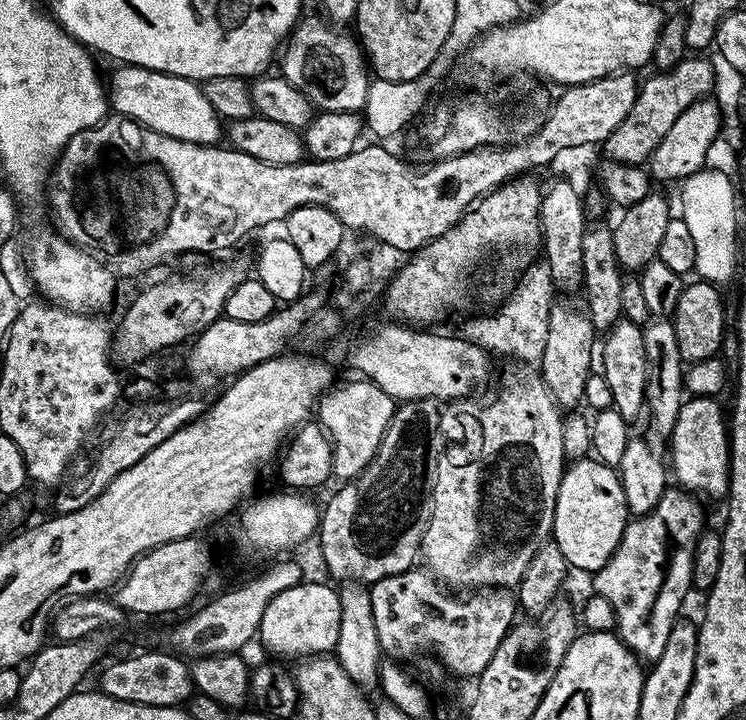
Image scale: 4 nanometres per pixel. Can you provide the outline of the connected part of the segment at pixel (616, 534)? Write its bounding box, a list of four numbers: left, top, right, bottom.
[551,458,629,574]

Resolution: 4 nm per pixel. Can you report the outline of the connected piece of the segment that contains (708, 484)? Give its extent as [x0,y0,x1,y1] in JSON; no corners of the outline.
[670,396,728,498]

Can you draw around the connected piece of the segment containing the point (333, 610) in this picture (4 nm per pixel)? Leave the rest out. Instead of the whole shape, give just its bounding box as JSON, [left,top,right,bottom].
[259,582,342,658]

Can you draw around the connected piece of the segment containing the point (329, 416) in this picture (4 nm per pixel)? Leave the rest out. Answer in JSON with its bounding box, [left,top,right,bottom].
[318,378,398,482]

